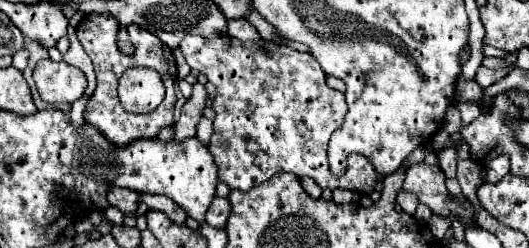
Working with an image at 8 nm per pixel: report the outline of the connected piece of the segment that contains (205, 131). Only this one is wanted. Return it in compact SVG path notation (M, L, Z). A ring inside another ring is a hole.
M202 118L202 122L198 124L198 132L196 132L196 138L204 144L204 146L208 146L208 142L210 142L210 136L212 136L212 122L208 120L208 118Z

